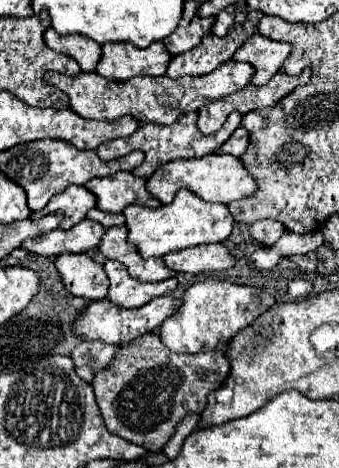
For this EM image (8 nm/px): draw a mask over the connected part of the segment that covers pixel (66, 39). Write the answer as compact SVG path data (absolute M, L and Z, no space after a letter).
M53 28L47 30L45 38L51 50L77 60L83 72L95 72L95 66L101 58L101 46L97 42L89 40L87 36L61 36Z

